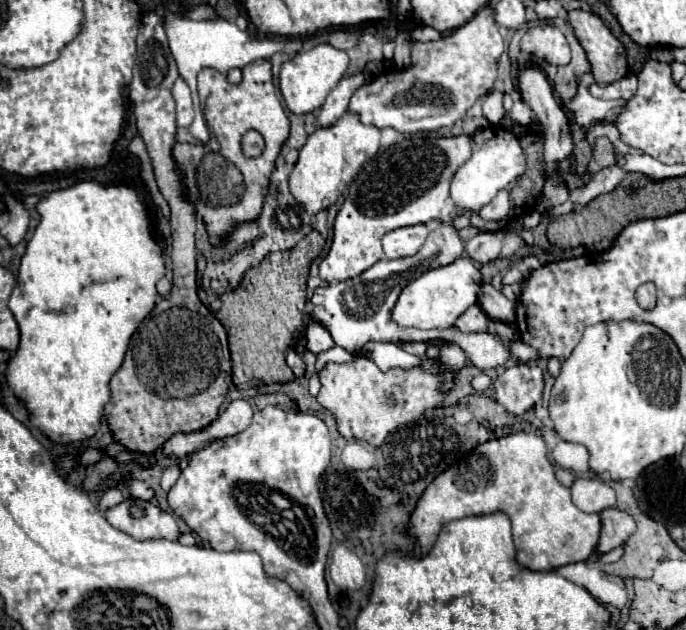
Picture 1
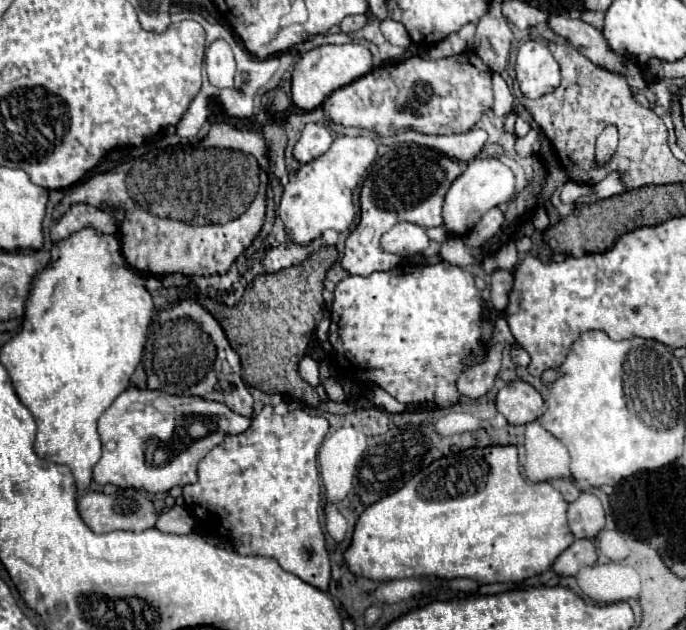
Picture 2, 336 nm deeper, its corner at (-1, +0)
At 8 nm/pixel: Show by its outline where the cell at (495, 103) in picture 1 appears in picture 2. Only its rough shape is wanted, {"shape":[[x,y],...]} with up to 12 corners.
{"shape":[[493,73],[493,113],[505,117],[513,95],[499,73]]}

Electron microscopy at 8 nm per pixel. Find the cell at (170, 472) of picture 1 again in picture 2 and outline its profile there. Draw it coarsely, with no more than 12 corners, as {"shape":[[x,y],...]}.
{"shape":[[185,505],[159,515],[155,527],[163,533],[193,533],[195,519]]}

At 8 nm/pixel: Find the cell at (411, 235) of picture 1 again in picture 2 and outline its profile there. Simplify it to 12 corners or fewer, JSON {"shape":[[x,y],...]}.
{"shape":[[397,223],[383,237],[387,253],[409,257],[429,247],[423,227]]}

